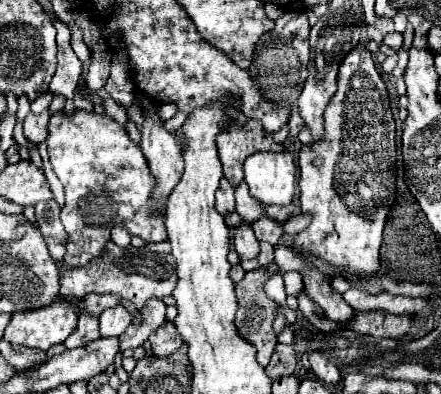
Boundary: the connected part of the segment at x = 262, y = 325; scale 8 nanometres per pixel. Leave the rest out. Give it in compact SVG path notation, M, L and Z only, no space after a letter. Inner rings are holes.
M258 268L252 272L246 272L246 276L236 284L236 294L238 294L238 314L236 314L236 328L238 334L242 338L246 338L252 346L256 346L258 350L258 362L262 366L268 366L272 350L276 346L276 332L274 332L274 316L276 316L276 308L278 304L274 300L270 300L264 290L262 284L266 282L266 268ZM244 312L244 314L240 314Z

